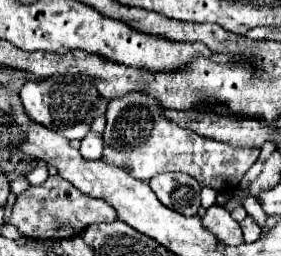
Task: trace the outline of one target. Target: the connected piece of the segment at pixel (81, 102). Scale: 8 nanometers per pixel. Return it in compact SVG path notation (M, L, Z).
M54 75L40 81L26 81L20 91L20 99L30 119L66 139L84 139L100 103L98 89L94 87L94 79L90 79L90 75Z

